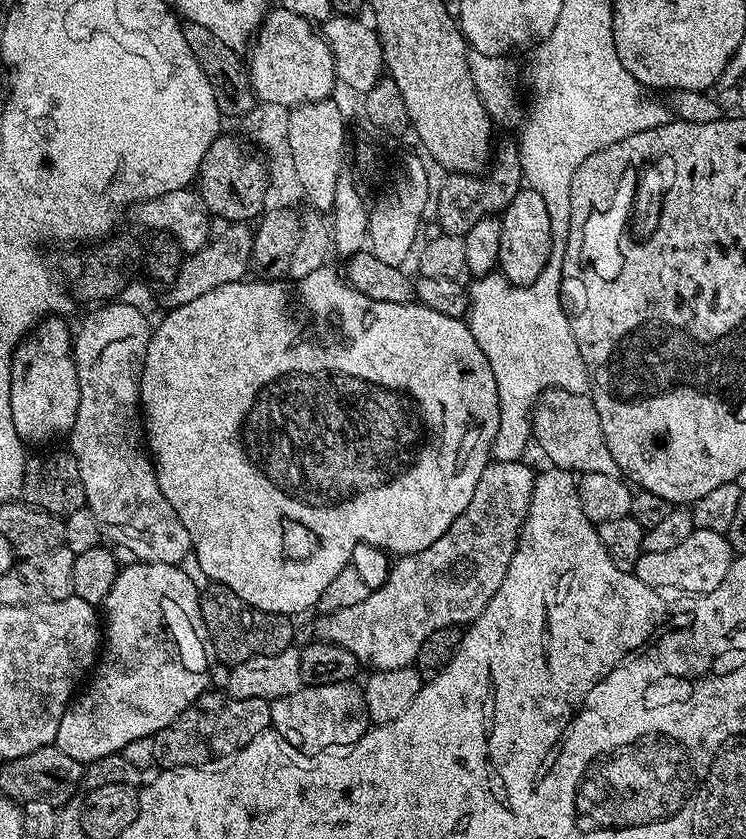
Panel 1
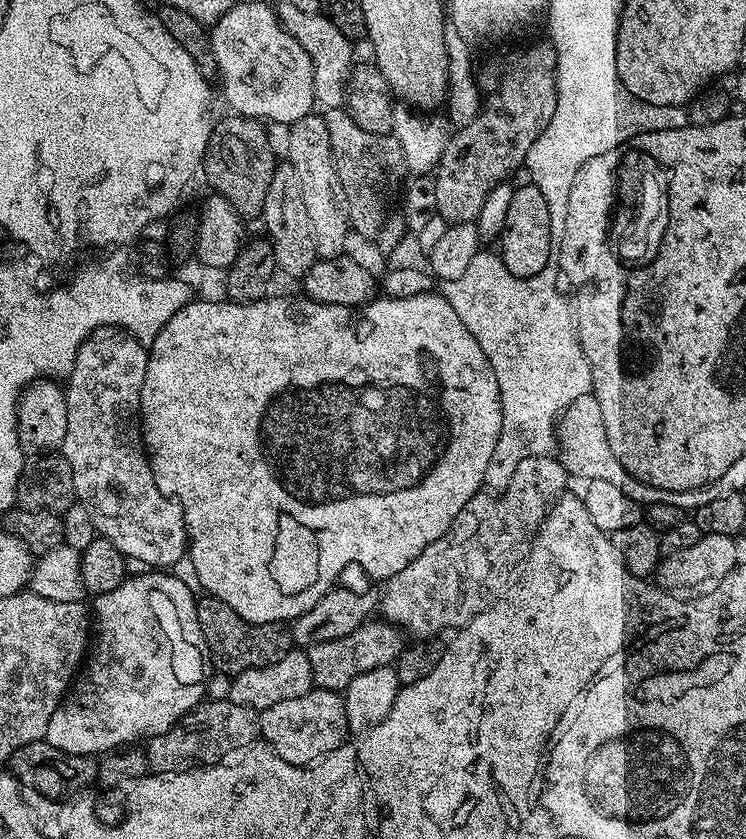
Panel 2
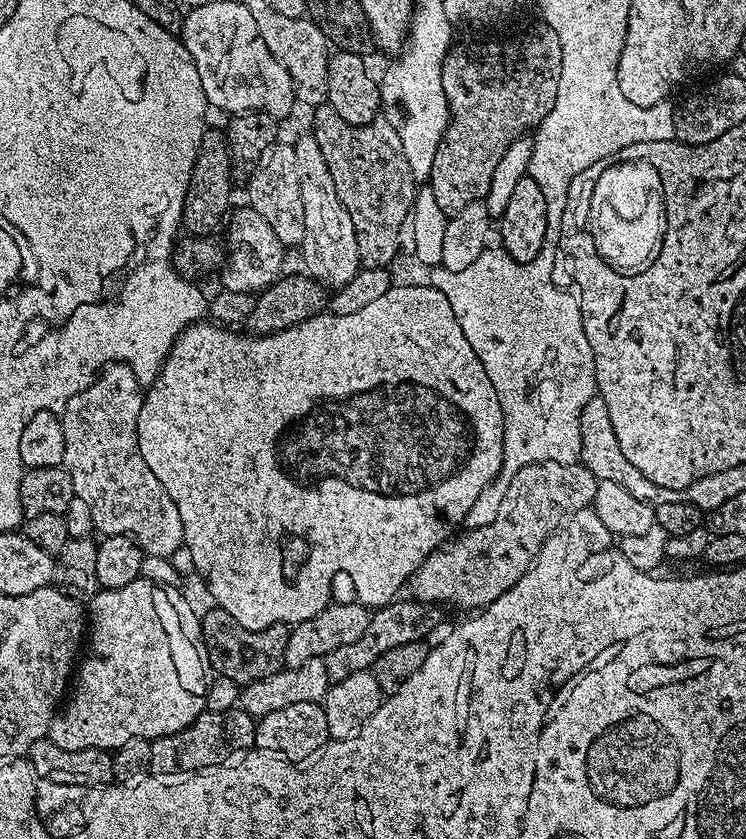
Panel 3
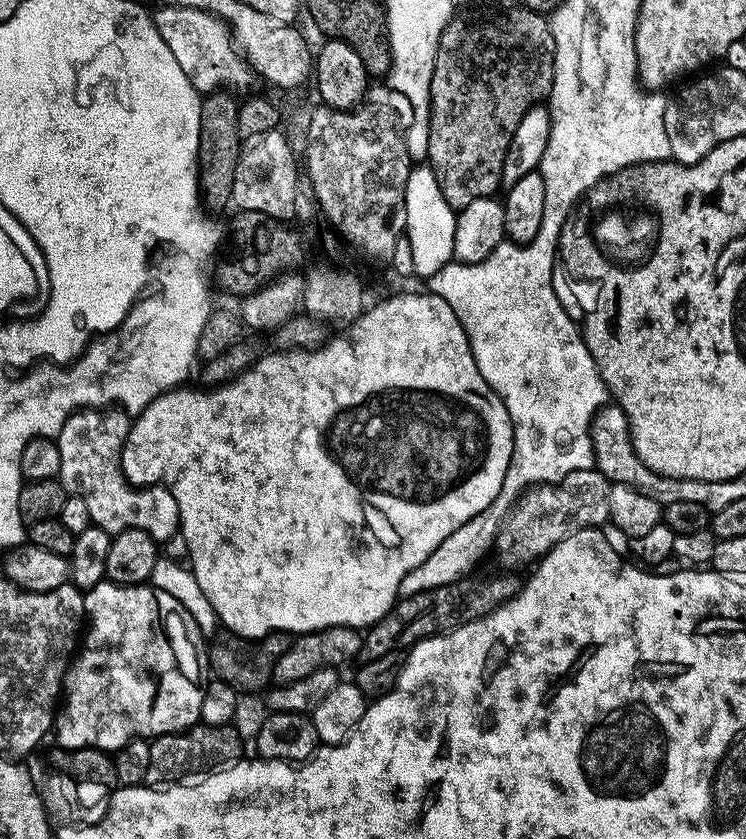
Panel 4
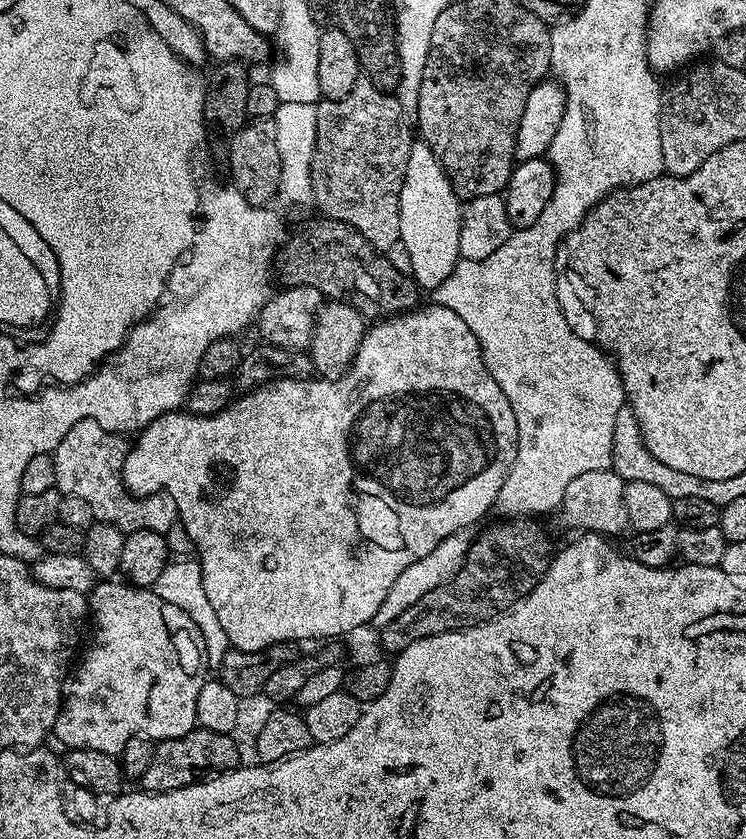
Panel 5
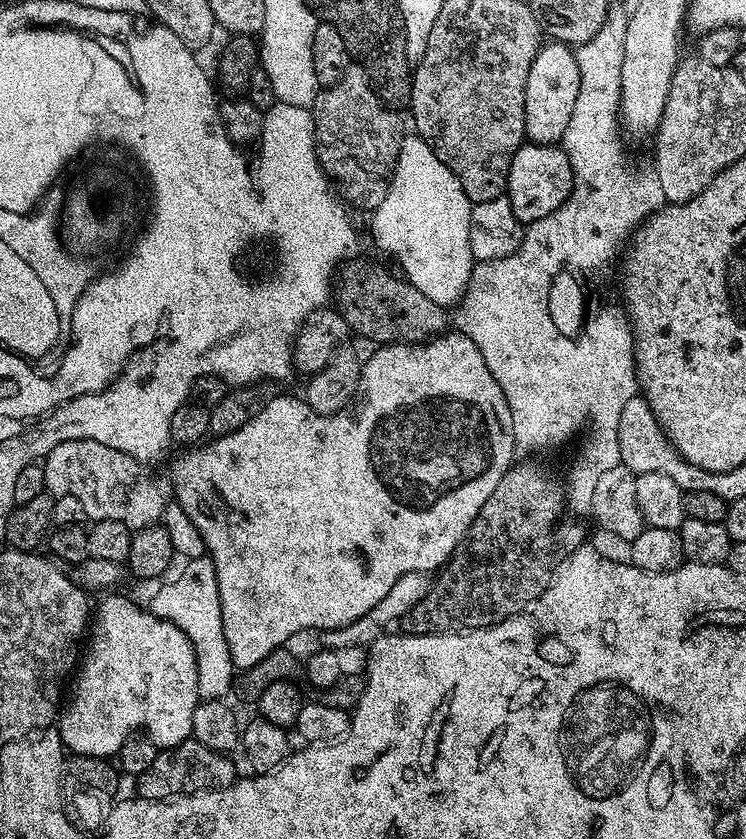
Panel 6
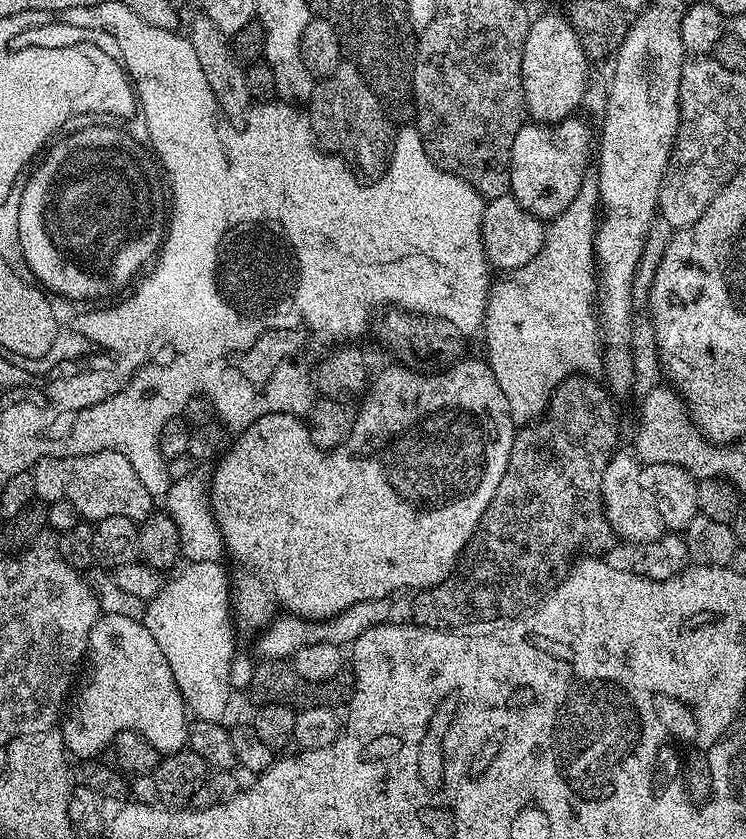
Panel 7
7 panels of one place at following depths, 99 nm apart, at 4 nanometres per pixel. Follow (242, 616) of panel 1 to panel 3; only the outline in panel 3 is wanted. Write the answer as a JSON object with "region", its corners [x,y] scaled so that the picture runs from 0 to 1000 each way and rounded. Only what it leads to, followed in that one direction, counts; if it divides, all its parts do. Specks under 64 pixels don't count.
{"region":[[[288,722],[280,725],[279,731],[268,734],[268,760],[277,795],[288,805],[308,808],[308,813],[326,818],[375,801],[381,795],[387,745],[369,744],[351,751],[330,751],[330,746],[314,741],[303,727]]]}

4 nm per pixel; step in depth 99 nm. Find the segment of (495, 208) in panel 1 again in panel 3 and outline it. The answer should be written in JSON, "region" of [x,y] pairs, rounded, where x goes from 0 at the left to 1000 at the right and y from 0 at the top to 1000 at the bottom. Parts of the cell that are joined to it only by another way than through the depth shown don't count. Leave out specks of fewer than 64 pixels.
{"region":[[[724,26],[720,30],[720,33],[713,33],[709,38],[697,38],[693,43],[684,44],[682,48],[649,48],[645,52],[615,52],[611,50],[597,64],[592,101],[597,107],[598,122],[602,123],[602,143],[586,184],[582,185],[580,203],[572,215],[595,257],[603,259],[614,255],[614,250],[630,246],[630,241],[647,238],[649,232],[657,226],[657,217],[662,217],[662,201],[668,198],[668,192],[673,190],[673,184],[678,184],[684,172],[696,162],[709,161],[714,155],[723,153],[725,145],[737,136],[737,131],[743,131],[743,122],[748,117],[748,93],[753,93],[753,50],[748,50],[748,41],[743,41],[743,36],[736,29]]]}

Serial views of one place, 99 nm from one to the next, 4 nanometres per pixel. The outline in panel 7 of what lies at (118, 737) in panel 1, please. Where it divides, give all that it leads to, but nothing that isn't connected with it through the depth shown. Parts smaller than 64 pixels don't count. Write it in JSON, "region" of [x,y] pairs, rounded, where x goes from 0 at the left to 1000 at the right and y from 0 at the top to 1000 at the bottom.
{"region":[[[160,732],[135,733],[119,758],[115,783],[118,812],[107,820],[107,831],[102,834],[102,845],[97,858],[87,857],[86,887],[109,907],[133,902],[134,895],[143,893],[164,871],[180,871],[196,884],[206,889],[216,899],[248,895],[255,867],[255,850],[247,843],[247,833],[228,801],[228,794],[206,765],[206,756],[189,740],[169,737]]]}

